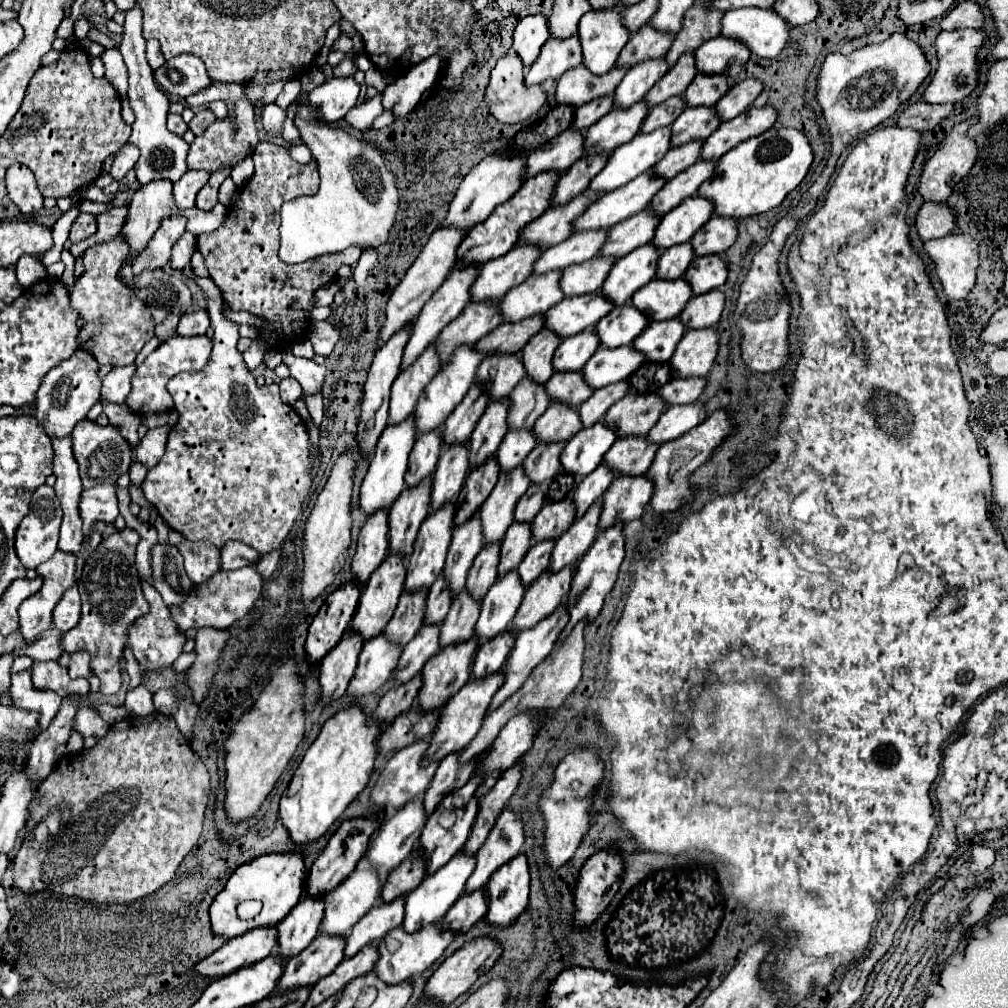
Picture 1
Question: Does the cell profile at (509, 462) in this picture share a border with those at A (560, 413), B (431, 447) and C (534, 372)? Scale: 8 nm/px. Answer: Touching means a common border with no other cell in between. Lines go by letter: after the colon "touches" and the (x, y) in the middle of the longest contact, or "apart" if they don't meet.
A: touches (533, 436)
B: apart
C: apart

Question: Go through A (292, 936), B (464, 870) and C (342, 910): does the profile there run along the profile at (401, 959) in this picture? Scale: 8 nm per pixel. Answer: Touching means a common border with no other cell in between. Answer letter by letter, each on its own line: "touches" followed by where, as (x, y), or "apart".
A: apart
B: touches (419, 930)
C: apart

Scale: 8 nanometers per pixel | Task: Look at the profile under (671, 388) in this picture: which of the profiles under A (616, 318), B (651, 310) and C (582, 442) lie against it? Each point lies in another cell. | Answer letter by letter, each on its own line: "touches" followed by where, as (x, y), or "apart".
A: apart
B: apart
C: apart

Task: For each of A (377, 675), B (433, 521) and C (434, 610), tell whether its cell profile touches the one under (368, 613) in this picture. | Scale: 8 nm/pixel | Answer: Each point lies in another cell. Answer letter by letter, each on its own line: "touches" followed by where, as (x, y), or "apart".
A: touches (373, 637)
B: touches (404, 577)
C: apart

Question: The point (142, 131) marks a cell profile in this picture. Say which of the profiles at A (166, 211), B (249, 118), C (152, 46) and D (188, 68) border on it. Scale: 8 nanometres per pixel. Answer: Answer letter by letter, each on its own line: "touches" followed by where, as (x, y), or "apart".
A: touches (158, 178)
B: touches (186, 157)
C: touches (145, 56)
D: touches (154, 79)

